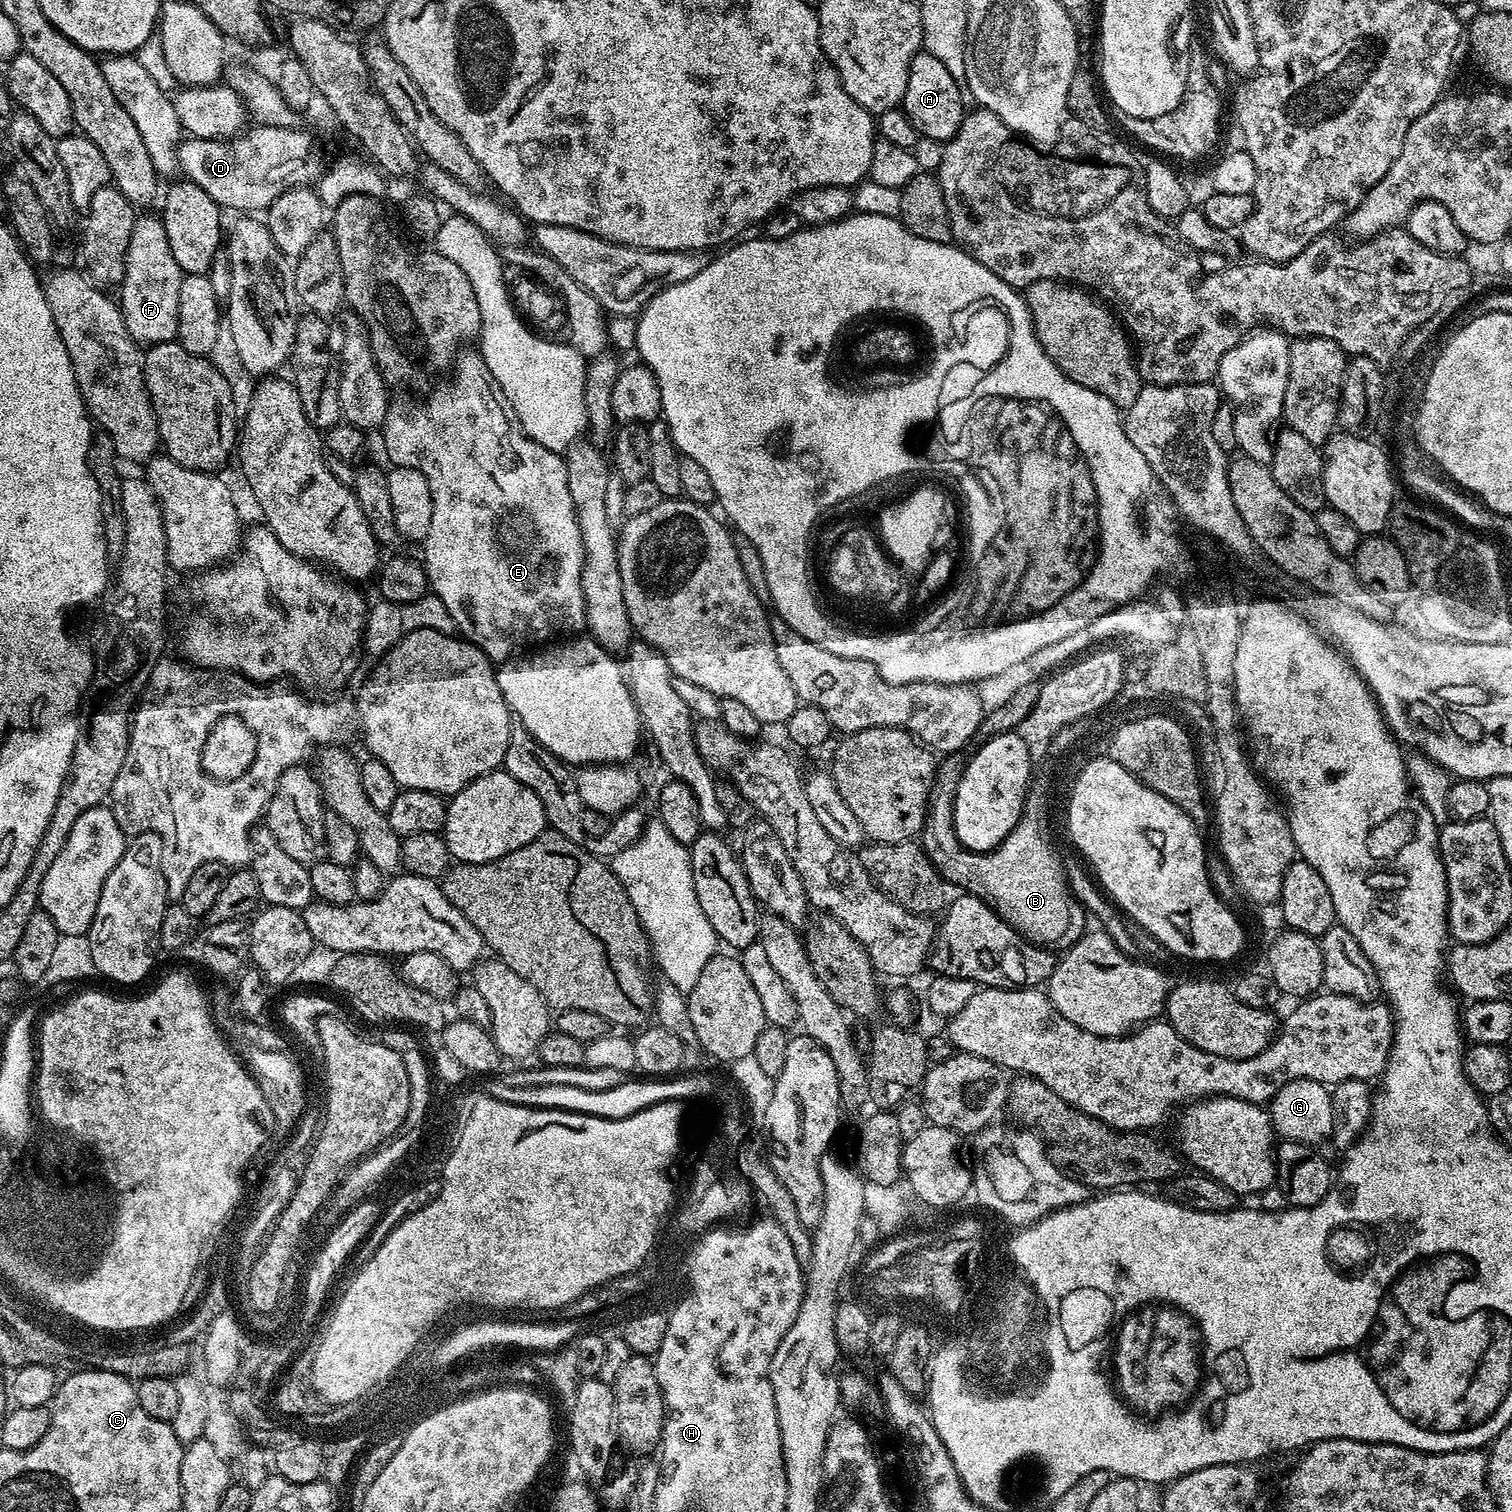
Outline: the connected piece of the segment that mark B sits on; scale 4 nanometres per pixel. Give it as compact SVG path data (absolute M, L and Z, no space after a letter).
M961 750L947 753L937 763L936 777L932 779L932 788L928 792L928 810L924 817L924 826L918 837L920 847L928 855L928 860L940 873L940 877L953 889L960 888L956 890L970 896L977 896L979 900L989 904L1019 936L1023 936L1031 944L1041 946L1075 944L1081 936L1085 935L1086 911L1083 905L1076 900L1068 884L1065 861L1061 858L1054 858L1052 852L1048 852L1048 844L1044 844L1044 800L1036 800L1034 811L1028 816L1021 816L1019 824L1014 826L1011 834L991 852L971 852L956 837L956 819L952 817L952 809L956 806L956 788L962 782L969 759L969 753Z

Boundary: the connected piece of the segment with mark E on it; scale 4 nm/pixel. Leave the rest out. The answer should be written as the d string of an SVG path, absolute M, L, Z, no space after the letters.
M468 346L457 352L450 369L451 376L452 384L444 384L441 388L433 387L427 393L427 395L429 394L428 400L422 401L421 404L393 403L389 407L388 416L382 425L384 448L388 451L389 458L393 460L391 463L395 467L422 470L426 482L430 482L430 498L434 502L434 514L430 514L430 530L426 530L426 538L422 542L422 548L424 548L422 563L428 572L431 591L440 599L442 606L446 606L446 610L450 610L450 618L454 618L459 635L463 639L476 648L481 648L487 654L489 660L503 662L513 654L519 653L523 649L520 648L523 644L536 646L541 642L551 641L548 640L551 636L560 636L563 632L580 634L585 631L588 619L586 618L586 606L582 594L582 566L584 565L582 534L576 517L576 503L574 498L570 498L570 486L566 482L566 466L561 453L546 450L546 446L534 442L534 446L537 447L532 448L530 446L530 458L522 460L522 464L520 464L522 468L514 470L512 466L508 468L508 464L498 464L496 462L498 452L500 452L500 446L498 446L500 438L504 436L506 430L508 432L519 430L520 424L517 422L516 417L512 415L511 407L506 403L504 397L500 395L496 381L489 374L486 362L480 357L479 351Z

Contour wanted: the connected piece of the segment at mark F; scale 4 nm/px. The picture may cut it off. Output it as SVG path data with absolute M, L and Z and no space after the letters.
M137 215L134 230L130 230L130 246L126 246L126 270L124 281L118 285L118 303L124 316L124 325L130 339L140 346L153 344L170 344L177 339L178 330L178 290L182 287L182 278L186 275L174 262L174 254L170 254L170 238L166 238L166 226L159 215Z

